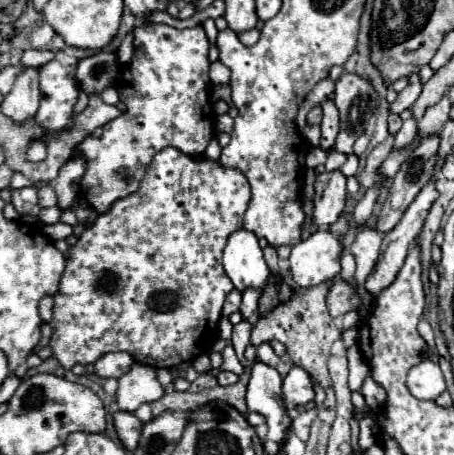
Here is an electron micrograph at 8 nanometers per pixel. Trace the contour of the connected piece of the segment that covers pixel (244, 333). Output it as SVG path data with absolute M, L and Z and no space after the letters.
M242 319L240 323L236 323L234 325L234 331L232 331L232 347L234 347L234 351L236 351L236 355L238 355L238 359L243 364L244 367L252 368L253 362L246 361L244 357L244 349L248 347L248 343L250 343L250 331L252 331L252 323L248 321L248 319Z

